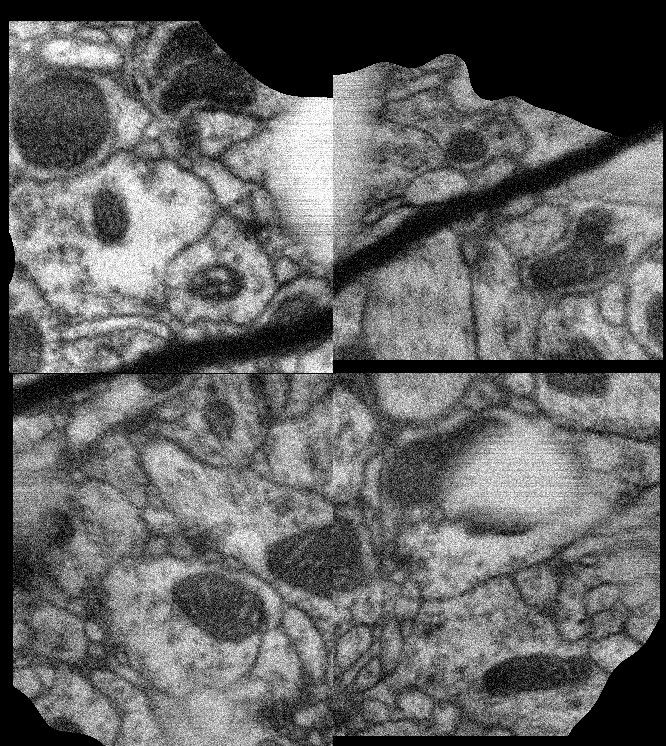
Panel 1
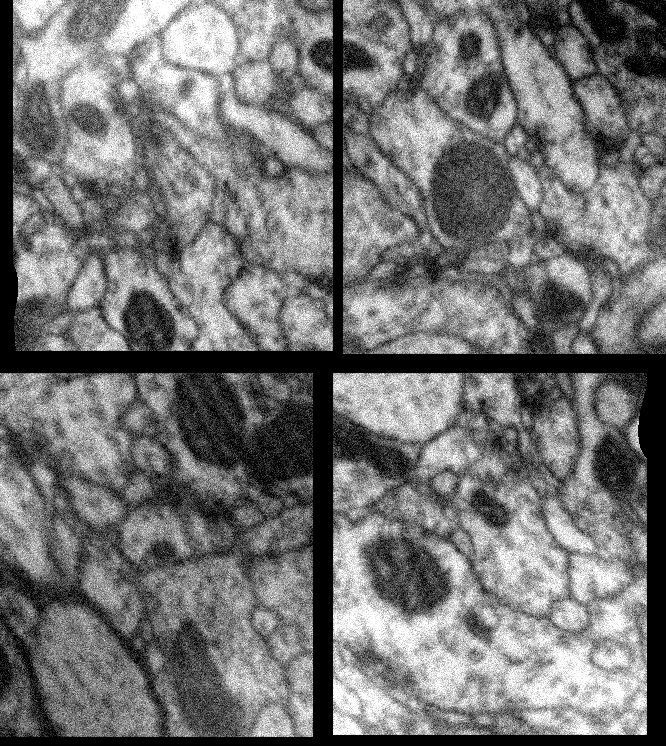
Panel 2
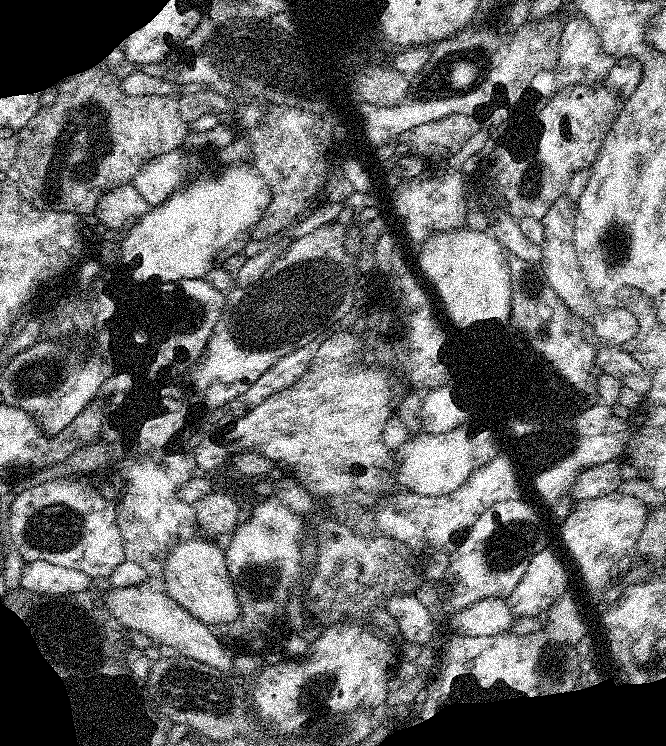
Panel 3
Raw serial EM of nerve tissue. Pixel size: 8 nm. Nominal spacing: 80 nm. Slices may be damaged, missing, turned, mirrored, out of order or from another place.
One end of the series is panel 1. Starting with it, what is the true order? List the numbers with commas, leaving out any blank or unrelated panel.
1, 2, 3

